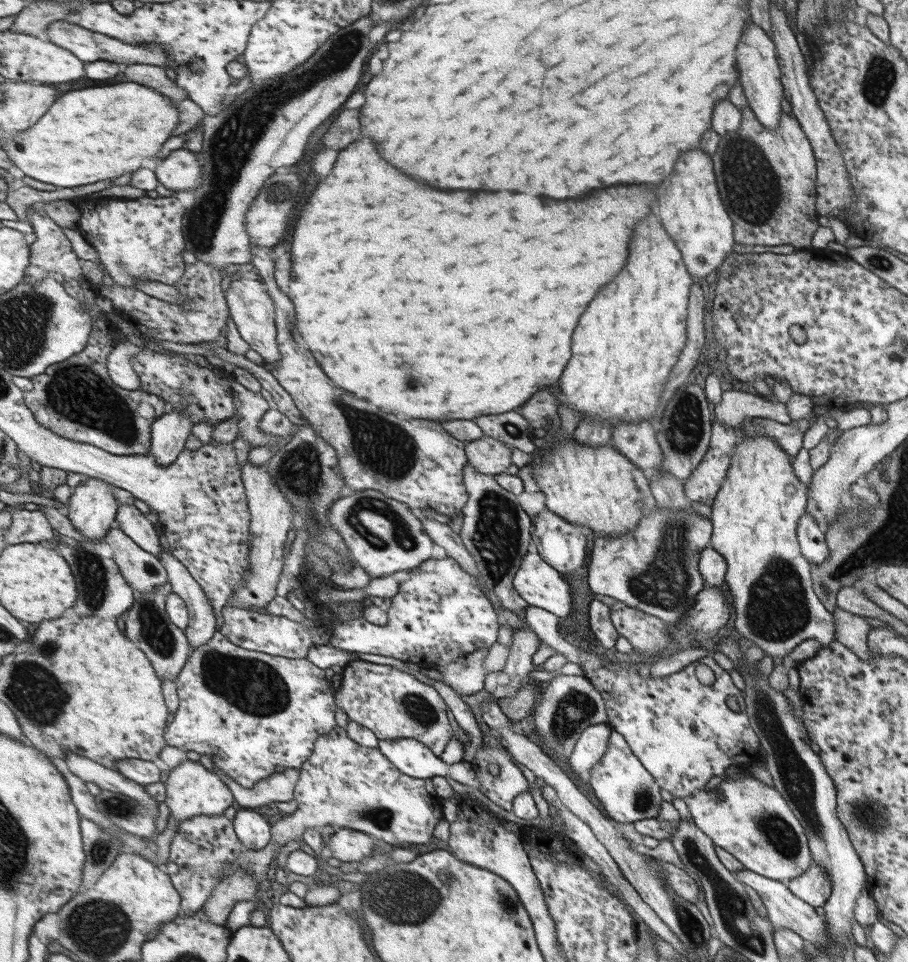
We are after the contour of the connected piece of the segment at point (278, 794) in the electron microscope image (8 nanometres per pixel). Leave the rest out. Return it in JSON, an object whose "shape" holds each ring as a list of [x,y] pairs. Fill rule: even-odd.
{"shape":[[[220,767],[215,770],[232,787],[239,809],[253,809],[256,806],[268,806],[272,802],[290,802],[296,799],[297,786],[303,775],[301,769],[287,768],[265,778],[254,788],[246,788]]]}

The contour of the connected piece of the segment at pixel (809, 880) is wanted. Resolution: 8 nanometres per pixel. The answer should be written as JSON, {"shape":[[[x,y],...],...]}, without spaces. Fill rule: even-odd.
{"shape":[[[812,863],[810,868],[804,873],[793,878],[788,884],[788,888],[798,898],[810,903],[810,906],[824,906],[831,895],[830,879],[823,871],[824,868]]]}

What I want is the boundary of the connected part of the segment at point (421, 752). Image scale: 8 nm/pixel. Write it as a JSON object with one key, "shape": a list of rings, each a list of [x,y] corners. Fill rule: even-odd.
{"shape":[[[413,738],[395,740],[378,740],[378,750],[389,758],[390,762],[402,774],[412,778],[432,779],[452,774],[450,764],[446,764],[432,748]]]}

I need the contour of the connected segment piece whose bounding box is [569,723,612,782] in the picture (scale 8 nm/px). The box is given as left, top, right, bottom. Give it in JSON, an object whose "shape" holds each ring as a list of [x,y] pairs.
{"shape":[[[598,723],[581,732],[569,758],[570,768],[580,780],[588,782],[594,765],[601,762],[604,751],[608,749],[611,729],[607,723]]]}

